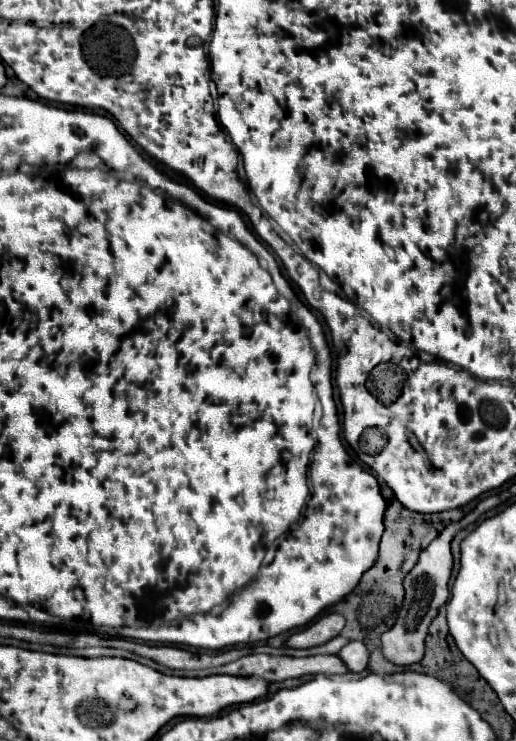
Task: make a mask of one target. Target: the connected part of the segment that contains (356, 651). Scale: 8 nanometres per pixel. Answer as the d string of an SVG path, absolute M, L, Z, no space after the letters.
M353 640L339 652L339 658L347 664L347 668L351 672L363 672L367 668L367 662L369 662L369 650L363 642Z

